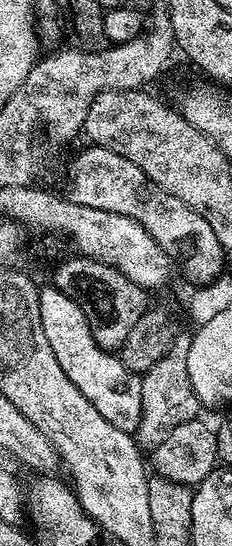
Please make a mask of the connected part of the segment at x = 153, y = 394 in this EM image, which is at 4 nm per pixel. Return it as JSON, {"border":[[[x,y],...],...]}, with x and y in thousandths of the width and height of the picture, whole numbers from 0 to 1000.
{"border":[[[763,612],[741,623],[741,636],[638,679],[616,681],[603,703],[603,733],[612,749],[603,751],[603,777],[586,780],[578,802],[625,828],[647,830],[767,778],[802,771],[849,766],[866,758],[871,740],[853,725],[841,723],[836,707],[819,701],[819,689],[806,681],[806,643],[823,636],[823,619],[802,612]]]}

